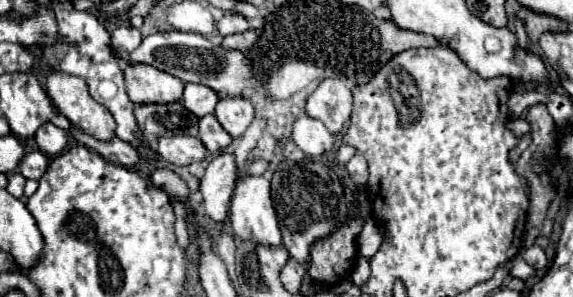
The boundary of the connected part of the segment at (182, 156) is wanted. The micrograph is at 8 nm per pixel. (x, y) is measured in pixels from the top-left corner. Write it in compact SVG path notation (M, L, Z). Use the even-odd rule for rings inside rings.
M173 136L161 138L157 146L159 158L175 164L175 166L189 166L193 162L205 160L207 148L195 136Z

